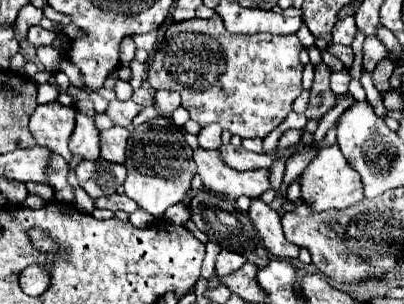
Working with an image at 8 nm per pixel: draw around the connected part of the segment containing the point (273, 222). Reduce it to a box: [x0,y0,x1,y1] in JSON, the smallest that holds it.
[248,198,300,258]

